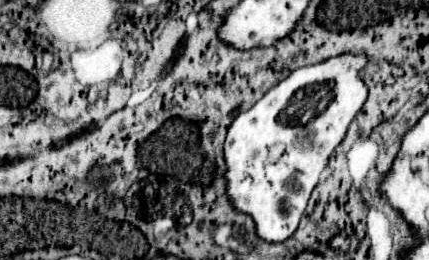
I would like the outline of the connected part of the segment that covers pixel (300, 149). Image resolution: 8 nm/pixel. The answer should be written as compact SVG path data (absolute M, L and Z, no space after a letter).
M340 54L318 64L296 68L290 76L270 88L250 110L242 112L232 122L224 144L228 194L238 210L254 218L262 240L284 242L296 232L310 192L318 184L320 172L326 168L330 154L344 140L350 122L362 110L368 98L368 86L362 80L362 70L366 64L366 54Z

